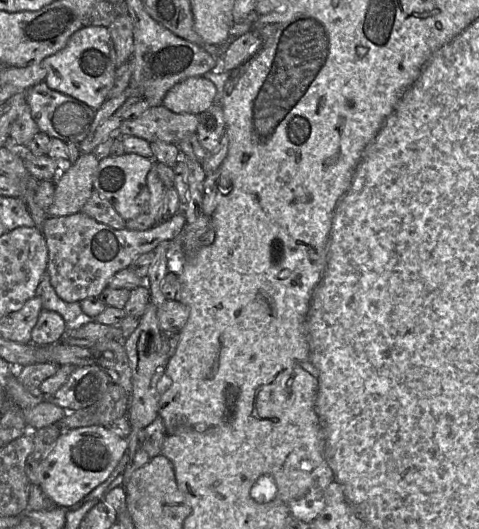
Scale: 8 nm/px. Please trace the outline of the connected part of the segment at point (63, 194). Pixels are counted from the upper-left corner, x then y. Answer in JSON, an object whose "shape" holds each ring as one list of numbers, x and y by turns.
{"shape":[[94,153,81,154,75,163,60,168,53,203,47,209,49,216,68,216,82,210,92,195,99,161]]}

